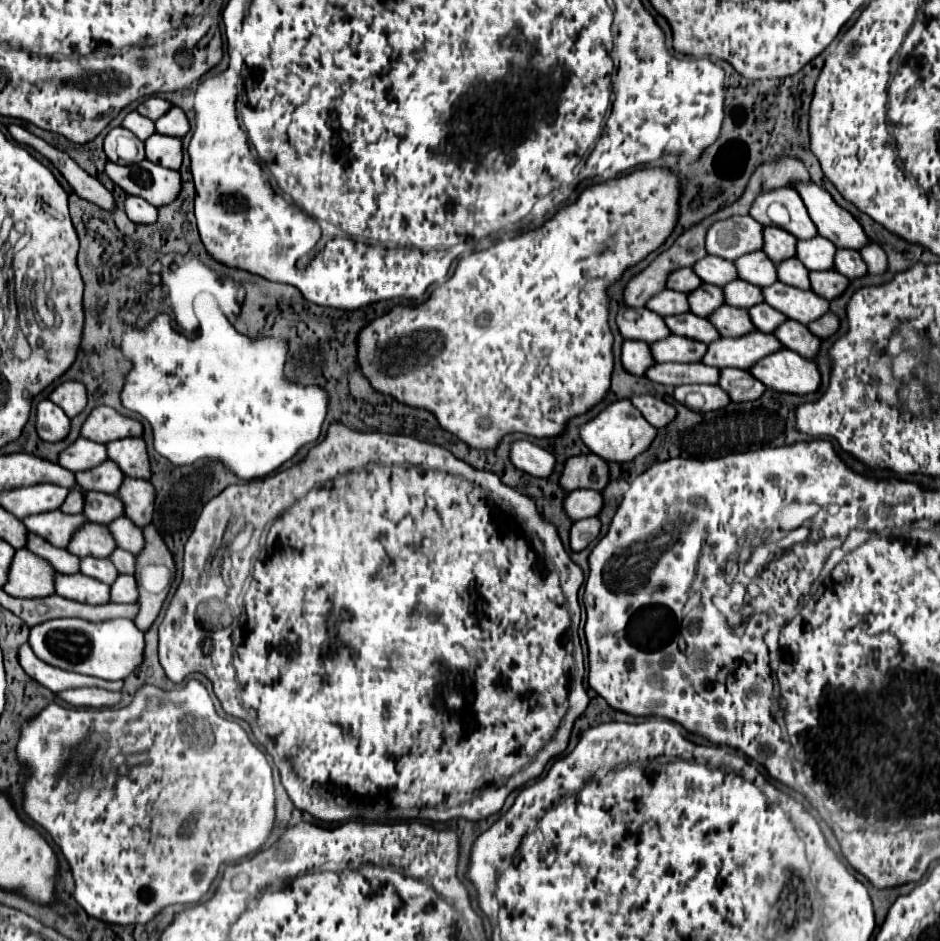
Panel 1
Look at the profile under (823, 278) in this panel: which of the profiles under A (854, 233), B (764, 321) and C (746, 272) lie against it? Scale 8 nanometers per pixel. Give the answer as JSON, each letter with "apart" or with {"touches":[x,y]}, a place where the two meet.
{"A":"apart","B":"apart","C":"apart"}

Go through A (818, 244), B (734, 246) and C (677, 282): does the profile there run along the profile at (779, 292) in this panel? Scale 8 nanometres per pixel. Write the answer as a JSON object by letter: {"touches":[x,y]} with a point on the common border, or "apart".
{"A":"apart","B":"apart","C":"apart"}

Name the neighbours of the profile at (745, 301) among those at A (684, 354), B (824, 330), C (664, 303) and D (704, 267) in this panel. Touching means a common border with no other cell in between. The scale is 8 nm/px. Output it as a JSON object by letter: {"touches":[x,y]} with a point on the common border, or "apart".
{"A":"apart","B":"apart","C":"apart","D":{"touches":[729,282]}}

